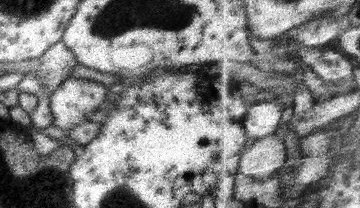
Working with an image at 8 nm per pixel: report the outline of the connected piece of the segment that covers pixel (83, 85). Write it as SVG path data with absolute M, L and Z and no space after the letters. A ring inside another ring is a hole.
M65 78L50 95L53 124L65 133L85 120L92 111L103 105L108 88L97 81L83 78Z

